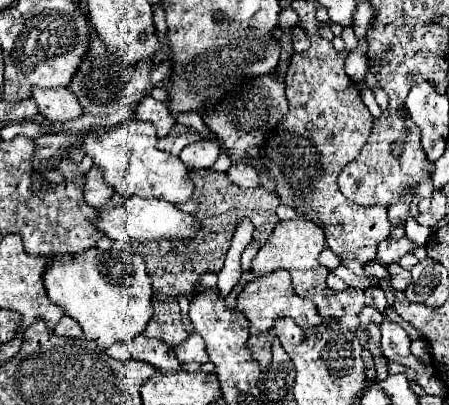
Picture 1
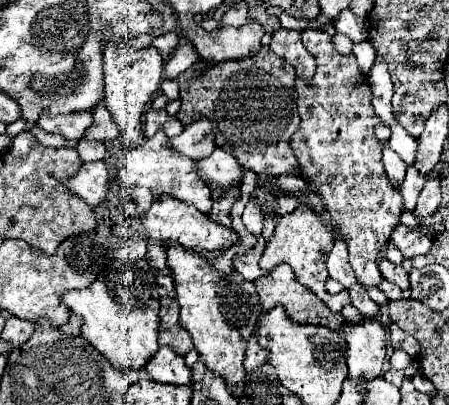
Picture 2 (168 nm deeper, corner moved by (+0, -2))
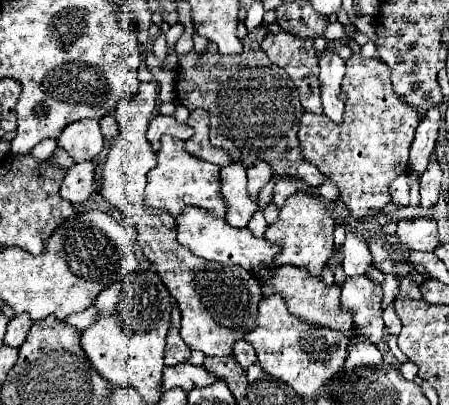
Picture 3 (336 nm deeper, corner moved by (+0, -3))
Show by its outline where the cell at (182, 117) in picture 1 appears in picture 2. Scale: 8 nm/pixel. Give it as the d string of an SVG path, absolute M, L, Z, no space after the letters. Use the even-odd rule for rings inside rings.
M176 78L164 80L161 84L161 90L169 102L179 98L179 85Z

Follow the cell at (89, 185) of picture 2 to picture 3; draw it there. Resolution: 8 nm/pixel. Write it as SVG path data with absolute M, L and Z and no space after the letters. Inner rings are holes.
M93 162L73 164L67 170L67 174L65 174L63 182L61 182L59 194L65 200L69 200L71 204L81 204L93 192L93 178L95 178L95 166L93 166Z

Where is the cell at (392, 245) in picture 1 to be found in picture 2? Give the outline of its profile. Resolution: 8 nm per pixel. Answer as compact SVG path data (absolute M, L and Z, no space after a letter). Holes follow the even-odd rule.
M397 225L391 233L391 241L397 245L397 249L403 253L403 257L413 259L415 255L427 255L433 243L433 235L419 233L417 229L411 229L407 225Z

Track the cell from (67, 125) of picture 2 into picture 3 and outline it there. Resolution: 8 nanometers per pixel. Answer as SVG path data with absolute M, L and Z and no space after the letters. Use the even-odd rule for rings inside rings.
M79 120L75 124L69 124L69 128L63 128L61 136L57 138L57 144L69 152L75 162L93 160L101 148L103 148L103 134L97 120Z

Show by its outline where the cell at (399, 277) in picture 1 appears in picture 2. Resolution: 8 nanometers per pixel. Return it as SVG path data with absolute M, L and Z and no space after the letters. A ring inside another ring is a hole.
M379 263L379 269L383 273L383 277L395 285L399 285L401 289L409 289L409 275L401 265L395 263Z

